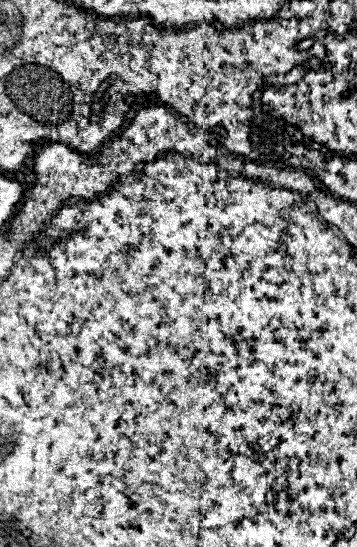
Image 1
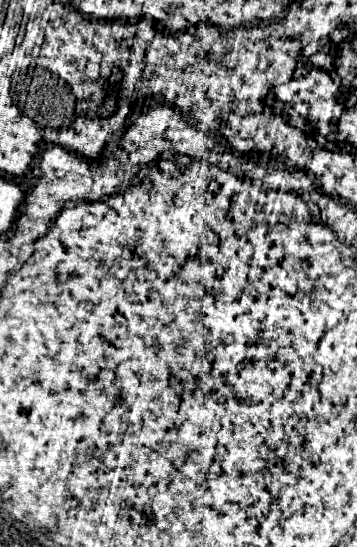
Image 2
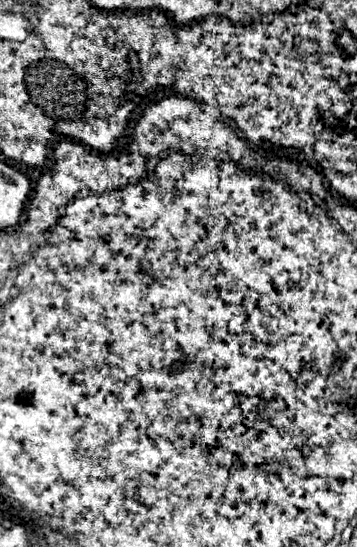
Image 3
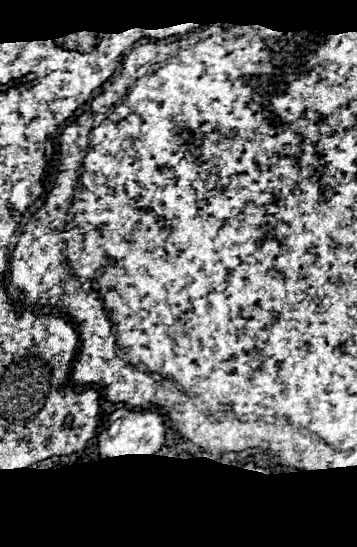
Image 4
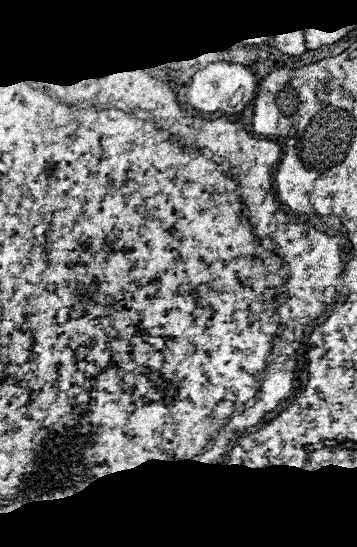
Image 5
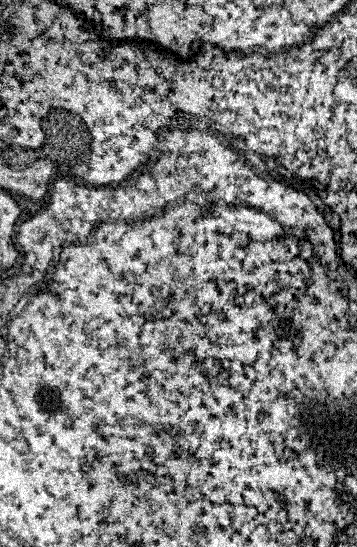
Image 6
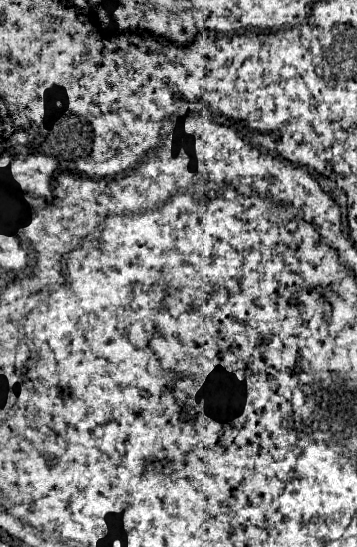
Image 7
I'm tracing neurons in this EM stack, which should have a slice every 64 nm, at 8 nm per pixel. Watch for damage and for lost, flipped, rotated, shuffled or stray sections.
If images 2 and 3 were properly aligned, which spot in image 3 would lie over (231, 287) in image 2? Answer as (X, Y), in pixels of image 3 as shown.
(236, 278)

